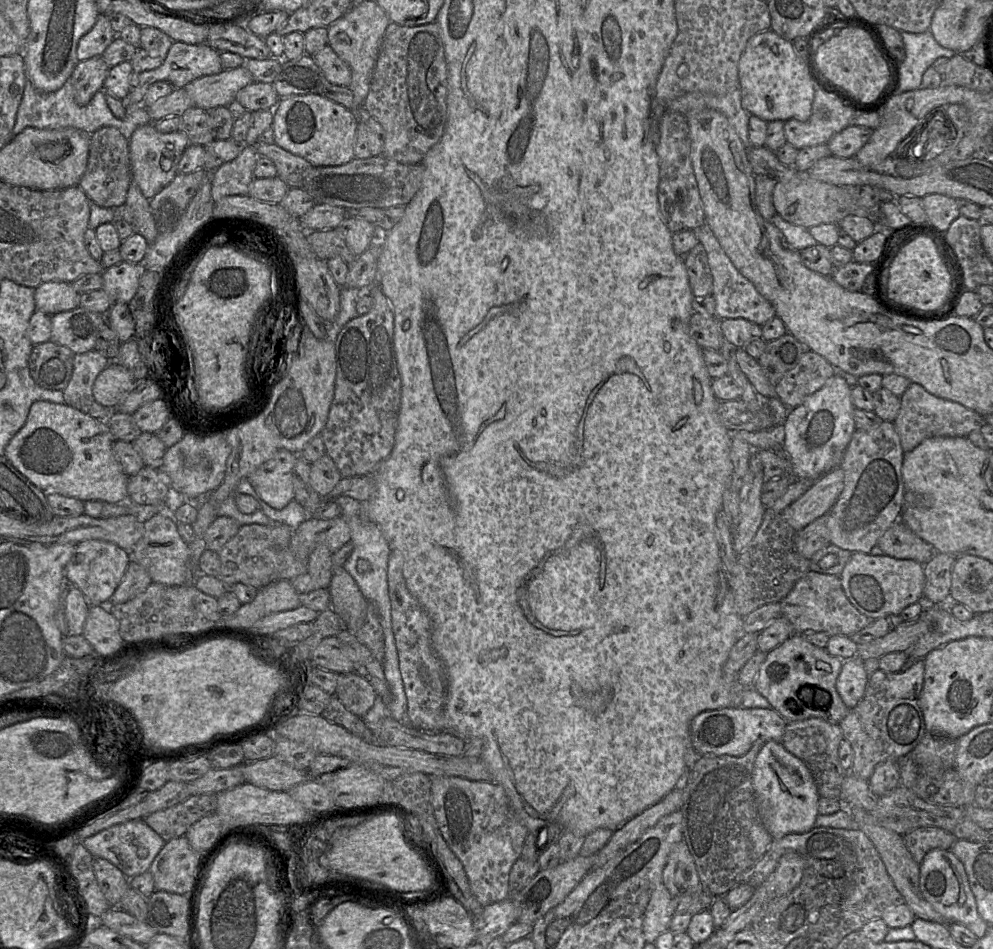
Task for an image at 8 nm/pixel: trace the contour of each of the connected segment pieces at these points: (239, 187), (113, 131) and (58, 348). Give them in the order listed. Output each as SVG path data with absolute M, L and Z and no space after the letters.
M243 145L240 154L211 172L211 197L214 202L225 196L248 195L254 180L258 154L253 146Z
M102 127L90 135L86 170L78 187L101 207L113 208L125 203L131 183L129 142L115 127Z
M51 340L34 345L28 361L30 375L42 388L63 391L73 371L75 353Z

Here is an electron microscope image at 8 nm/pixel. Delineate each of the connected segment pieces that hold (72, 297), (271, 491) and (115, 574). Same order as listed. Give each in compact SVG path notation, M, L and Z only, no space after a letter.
M67 282L42 283L34 290L36 310L48 315L73 310L80 307L80 295Z
M279 449L270 460L248 476L254 490L272 508L282 509L294 500L293 467L299 456L300 454L294 454L287 449Z
M98 539L84 540L75 545L74 553L65 567L65 578L78 587L91 605L110 601L130 563L130 553L118 545Z

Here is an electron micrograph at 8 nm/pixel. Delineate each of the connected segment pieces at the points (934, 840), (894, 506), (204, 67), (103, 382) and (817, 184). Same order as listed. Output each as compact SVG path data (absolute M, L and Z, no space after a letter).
M921 827L903 836L913 859L920 864L925 855L934 849L949 849L957 838L938 827Z
M882 421L871 429L856 429L841 458L844 488L828 512L830 544L852 553L869 553L904 509L904 452L895 425Z
M173 41L163 63L156 69L139 73L139 83L137 87L129 91L128 95L121 101L125 108L128 105L142 105L149 86L157 81L165 81L174 89L181 89L193 80L203 76L218 74L222 70L220 52L210 47L207 43L191 45L184 42Z
M111 361L95 379L92 393L100 405L116 408L131 392L134 383L135 378L126 367Z
M797 171L789 181L778 181L773 190L776 213L785 221L807 229L820 224L838 224L848 215L867 217L877 221L876 212L867 212L857 205L861 186L836 186L813 179L807 171Z

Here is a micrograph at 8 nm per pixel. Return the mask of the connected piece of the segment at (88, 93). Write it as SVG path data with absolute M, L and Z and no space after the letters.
M102 56L92 57L77 63L70 80L74 99L78 105L87 105L96 92L103 90L109 70L110 67Z

